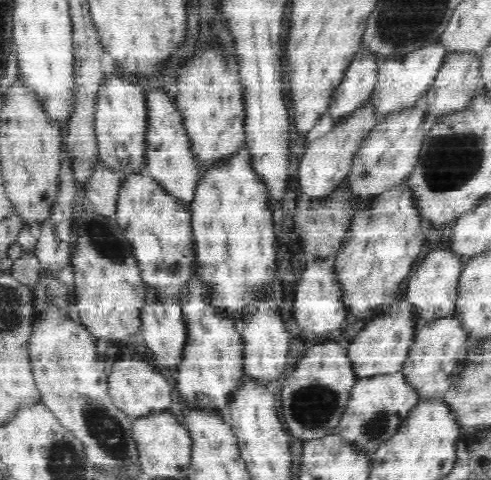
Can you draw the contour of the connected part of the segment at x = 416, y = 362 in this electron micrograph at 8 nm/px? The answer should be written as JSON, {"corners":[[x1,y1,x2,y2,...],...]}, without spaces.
{"corners":[[456,313,440,316,432,321,420,320,415,340,410,348,409,356,403,364,405,376,413,382,414,389,418,390,421,399,427,397,444,397,450,389,450,376,462,366,470,350,470,338,462,325,462,318]]}

